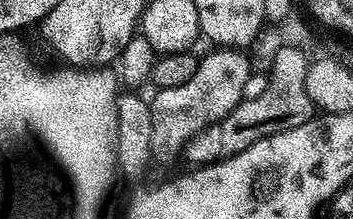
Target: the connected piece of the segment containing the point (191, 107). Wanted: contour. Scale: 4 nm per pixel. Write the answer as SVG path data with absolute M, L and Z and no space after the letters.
M211 49L207 56L199 59L193 77L189 77L185 85L156 90L155 96L149 99L153 121L151 154L156 160L163 161L170 155L178 156L192 136L221 121L238 103L242 103L248 94L247 82L251 79L251 71L253 64L242 50Z

